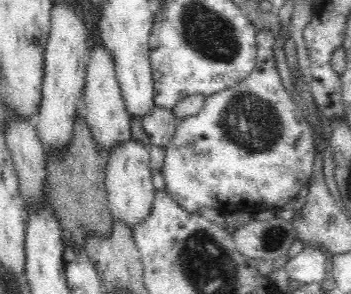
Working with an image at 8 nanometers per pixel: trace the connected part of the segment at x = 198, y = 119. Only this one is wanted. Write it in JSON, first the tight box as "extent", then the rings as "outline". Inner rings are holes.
{"extent":[164,30,317,215],"outline":[[[257,30],[256,66],[252,74],[232,88],[206,97],[204,107],[197,114],[182,119],[174,139],[164,149],[165,191],[190,214],[198,213],[203,207],[223,210],[228,215],[254,206],[274,211],[295,198],[304,184],[308,185],[317,148],[311,127],[282,85],[272,50],[274,37],[271,30]]]}

